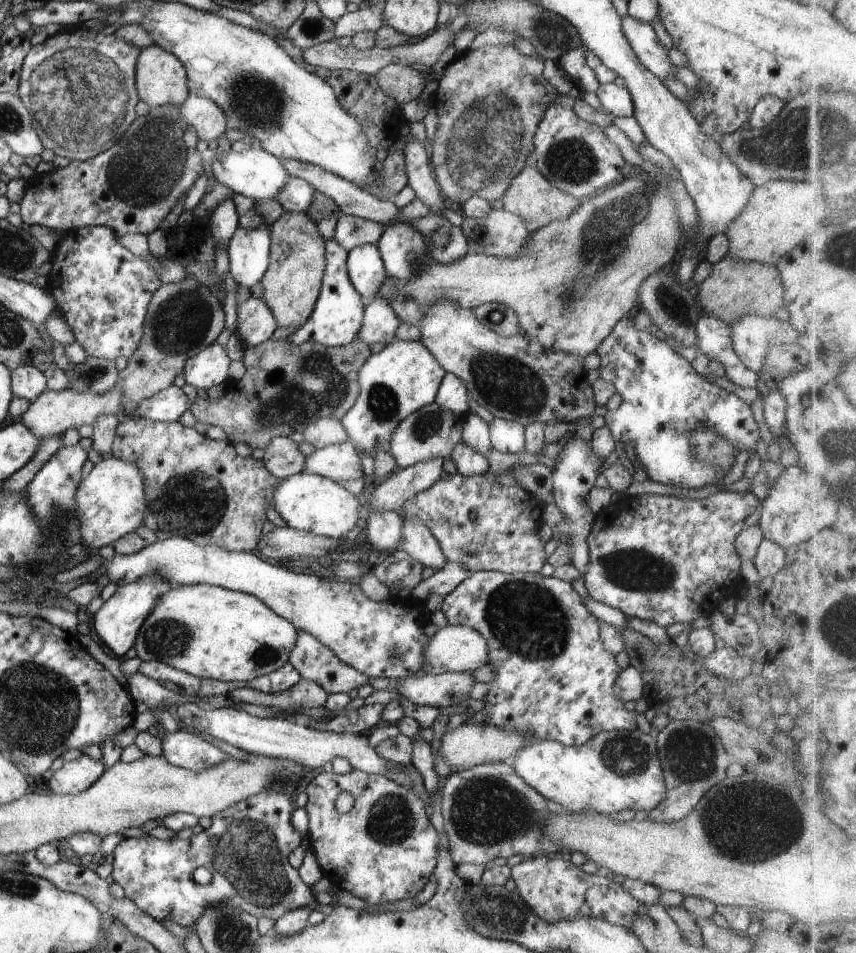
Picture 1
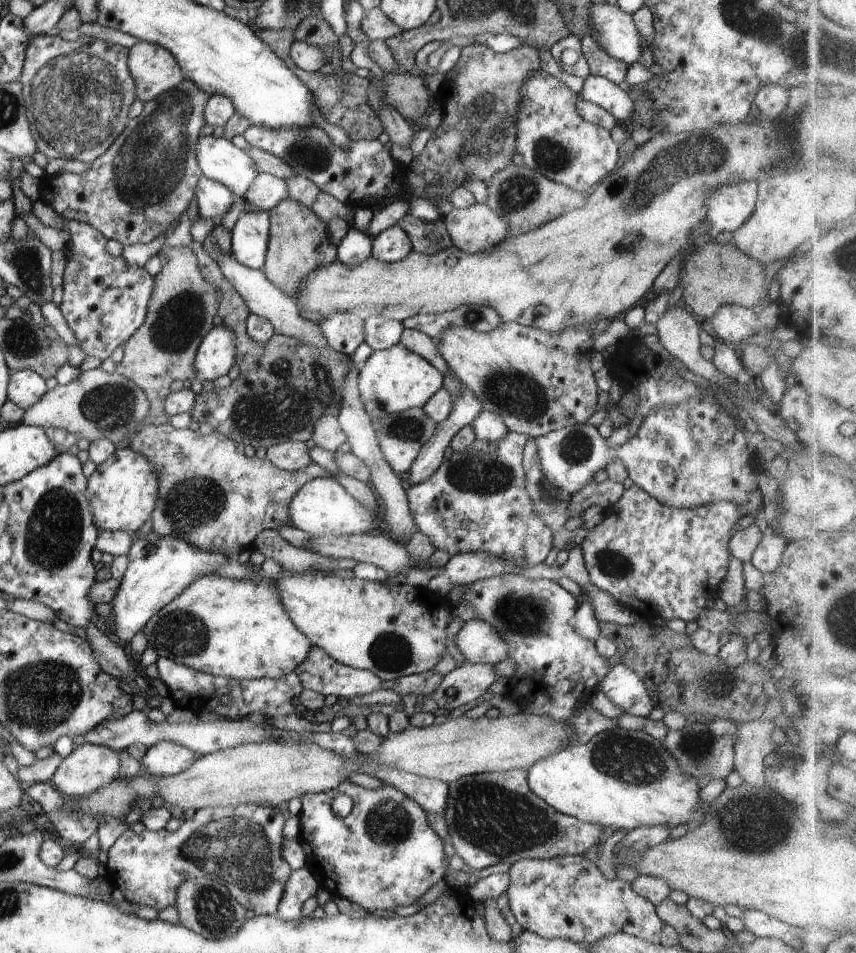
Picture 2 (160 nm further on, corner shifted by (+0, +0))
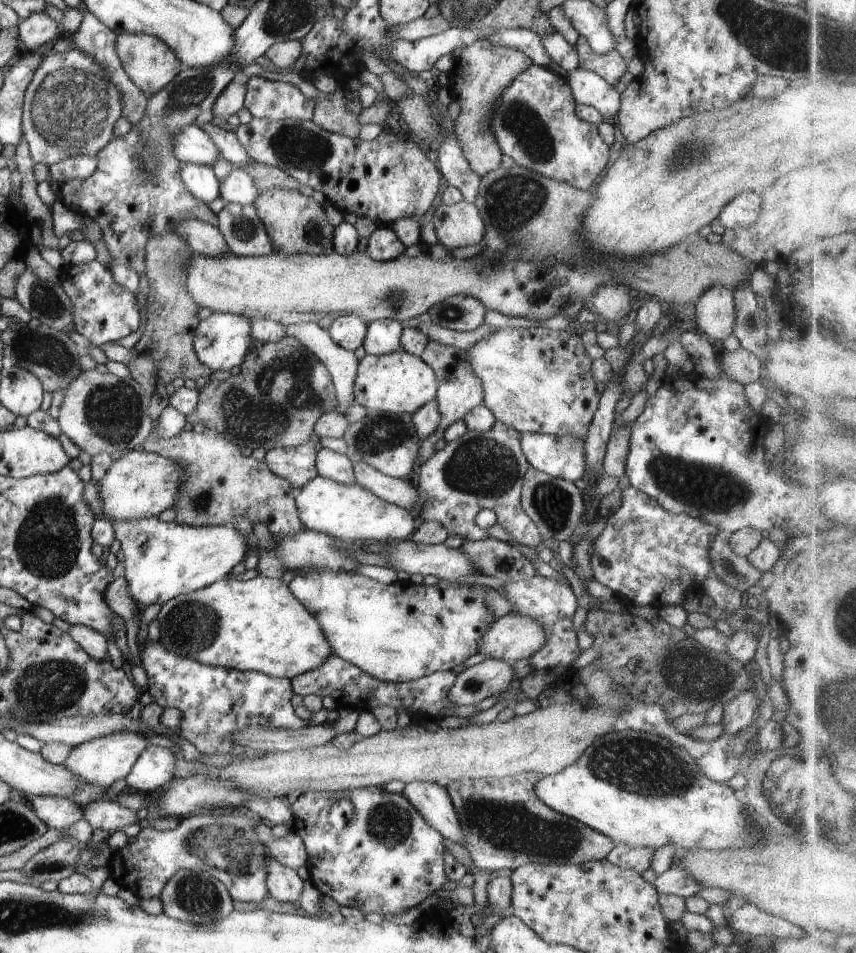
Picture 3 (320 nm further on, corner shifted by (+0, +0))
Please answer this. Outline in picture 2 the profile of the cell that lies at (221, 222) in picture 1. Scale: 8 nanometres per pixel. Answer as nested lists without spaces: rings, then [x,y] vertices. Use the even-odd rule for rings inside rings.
[[[202,175],[195,188],[196,202],[198,203],[199,216],[215,218],[216,222],[233,205],[231,190],[221,182],[212,180]]]

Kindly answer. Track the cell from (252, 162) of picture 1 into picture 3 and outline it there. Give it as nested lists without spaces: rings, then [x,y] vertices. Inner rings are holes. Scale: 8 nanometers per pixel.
[[[197,126],[182,128],[172,140],[174,158],[186,164],[202,164],[214,168],[214,162],[222,158],[218,146],[210,136]]]

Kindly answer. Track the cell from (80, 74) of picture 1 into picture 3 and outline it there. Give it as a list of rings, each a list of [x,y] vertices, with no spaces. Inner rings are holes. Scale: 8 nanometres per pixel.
[[[53,47],[50,48],[38,64],[23,100],[22,127],[24,138],[30,146],[32,161],[50,168],[72,156],[95,156],[112,141],[114,124],[122,116],[122,108],[122,92],[106,78],[98,62],[75,47],[66,52],[56,52]]]

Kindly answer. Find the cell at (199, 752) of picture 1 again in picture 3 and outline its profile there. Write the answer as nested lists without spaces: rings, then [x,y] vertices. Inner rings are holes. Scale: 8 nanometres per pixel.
[[[149,744],[126,776],[127,787],[149,793],[164,786],[175,777],[177,757],[169,747]]]

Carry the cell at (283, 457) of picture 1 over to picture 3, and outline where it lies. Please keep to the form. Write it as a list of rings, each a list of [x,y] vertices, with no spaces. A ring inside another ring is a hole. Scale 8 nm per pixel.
[[[308,441],[296,448],[277,448],[267,452],[265,462],[272,473],[290,480],[300,489],[318,475],[316,448]]]

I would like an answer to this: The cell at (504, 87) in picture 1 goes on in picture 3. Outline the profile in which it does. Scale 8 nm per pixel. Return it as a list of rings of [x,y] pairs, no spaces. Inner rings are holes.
[[[476,40],[470,46],[464,46],[457,57],[456,65],[448,72],[448,91],[450,96],[460,104],[460,114],[454,120],[453,128],[462,140],[465,158],[469,161],[472,171],[480,176],[486,175],[501,167],[502,152],[490,128],[492,106],[498,96],[514,82],[518,74],[532,66],[532,60],[514,48],[494,46],[488,40]]]

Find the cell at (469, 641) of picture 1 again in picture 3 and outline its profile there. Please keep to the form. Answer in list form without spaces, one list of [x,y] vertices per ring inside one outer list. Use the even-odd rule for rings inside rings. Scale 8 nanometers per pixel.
[[[511,612],[490,624],[478,642],[478,653],[513,665],[523,658],[529,661],[544,644],[546,632],[542,624],[530,616]]]

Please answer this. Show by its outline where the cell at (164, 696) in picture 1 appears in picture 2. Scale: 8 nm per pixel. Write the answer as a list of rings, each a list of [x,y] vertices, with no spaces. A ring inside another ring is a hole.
[[[95,623],[84,629],[84,637],[92,647],[94,658],[98,661],[103,672],[111,674],[120,681],[124,678],[138,676],[124,652],[124,644],[118,642],[116,638],[100,630]]]

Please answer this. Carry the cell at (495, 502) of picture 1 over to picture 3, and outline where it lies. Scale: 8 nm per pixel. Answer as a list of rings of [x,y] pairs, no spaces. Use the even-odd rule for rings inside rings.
[[[497,421],[492,426],[492,430],[488,430],[488,432],[468,431],[458,440],[448,442],[442,450],[436,451],[436,454],[432,458],[428,458],[426,462],[418,464],[413,481],[420,494],[420,502],[422,502],[422,510],[415,515],[419,523],[434,520],[446,528],[448,536],[458,535],[463,540],[470,541],[484,540],[484,538],[492,538],[492,536],[489,535],[488,529],[482,530],[476,524],[475,519],[481,510],[488,509],[496,514],[496,524],[510,534],[510,540],[516,544],[536,548],[545,543],[540,536],[538,526],[530,520],[522,508],[521,490],[524,474],[529,465],[522,452],[520,436],[520,432]]]

